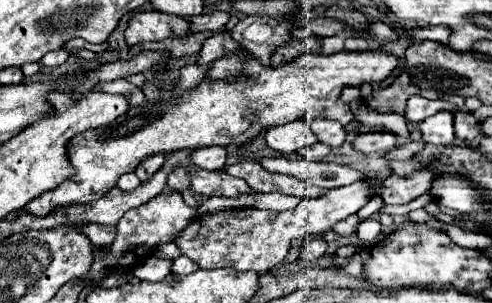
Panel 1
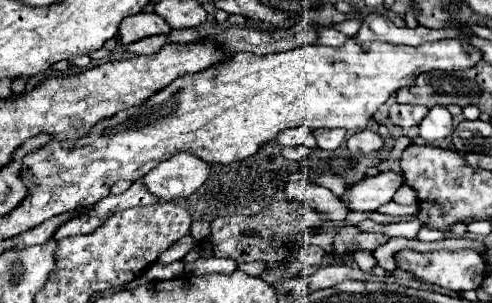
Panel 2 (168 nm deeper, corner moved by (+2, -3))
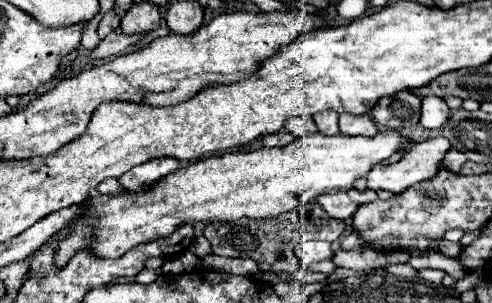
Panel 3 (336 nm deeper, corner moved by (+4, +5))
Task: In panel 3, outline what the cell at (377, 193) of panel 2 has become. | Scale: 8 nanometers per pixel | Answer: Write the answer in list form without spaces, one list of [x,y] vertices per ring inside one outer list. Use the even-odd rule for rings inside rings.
[[[429,138],[425,142],[415,144],[403,158],[395,164],[377,164],[367,174],[367,186],[371,190],[389,190],[389,192],[403,192],[409,186],[429,180],[439,172],[445,152],[451,144],[443,138]]]

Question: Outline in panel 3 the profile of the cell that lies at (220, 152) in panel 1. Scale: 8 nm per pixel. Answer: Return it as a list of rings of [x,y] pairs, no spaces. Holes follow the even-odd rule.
[[[171,158],[149,160],[147,164],[141,164],[139,168],[131,168],[131,172],[125,172],[117,180],[125,190],[141,192],[143,186],[149,186],[149,184],[161,180],[163,176],[167,176],[169,172],[175,172],[177,168],[181,168],[179,160],[171,160]]]

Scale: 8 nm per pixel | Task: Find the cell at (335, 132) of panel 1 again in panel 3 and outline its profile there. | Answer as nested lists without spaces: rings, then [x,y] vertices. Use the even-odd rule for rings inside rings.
[[[317,112],[315,116],[315,124],[317,124],[317,128],[319,128],[319,132],[323,132],[323,134],[337,134],[339,132],[339,128],[337,128],[337,118],[339,118],[339,114],[337,112]]]

